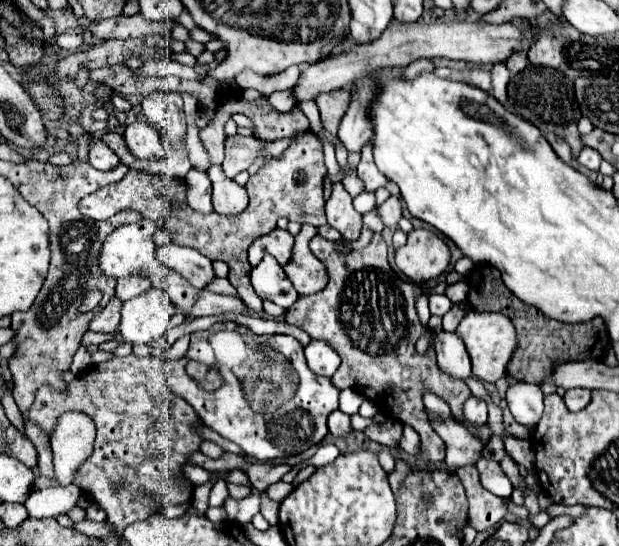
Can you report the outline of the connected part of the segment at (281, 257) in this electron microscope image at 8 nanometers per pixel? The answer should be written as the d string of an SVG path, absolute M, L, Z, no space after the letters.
M274 229L272 233L256 239L248 249L250 265L256 267L264 255L272 255L280 265L286 265L292 255L292 235L284 229Z

